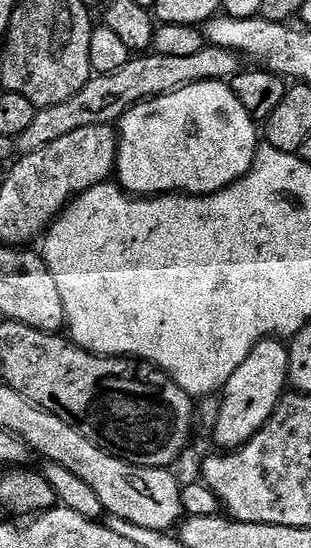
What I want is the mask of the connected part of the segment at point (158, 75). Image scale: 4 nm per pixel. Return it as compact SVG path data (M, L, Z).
M215 44L201 48L196 54L181 57L155 51L135 55L112 74L91 75L86 85L76 94L72 94L68 102L37 109L32 118L32 126L28 126L28 130L24 130L24 134L17 137L17 151L22 154L35 152L48 146L48 142L56 142L56 138L64 138L64 134L72 134L72 130L80 126L113 125L121 121L122 115L138 105L141 100L151 100L189 84L205 80L233 81L240 71L238 63L238 53Z

